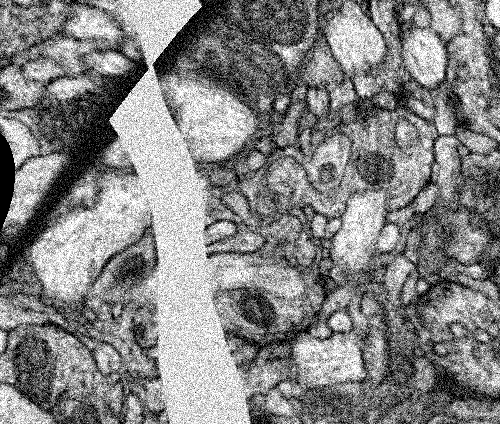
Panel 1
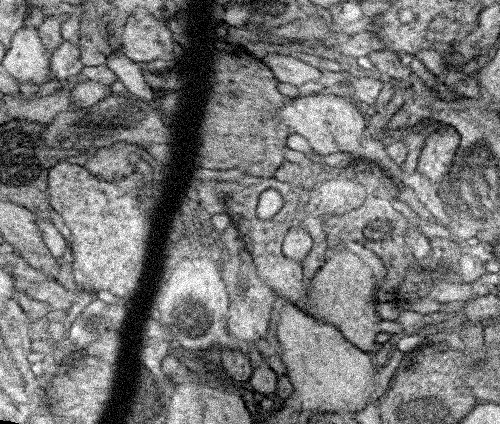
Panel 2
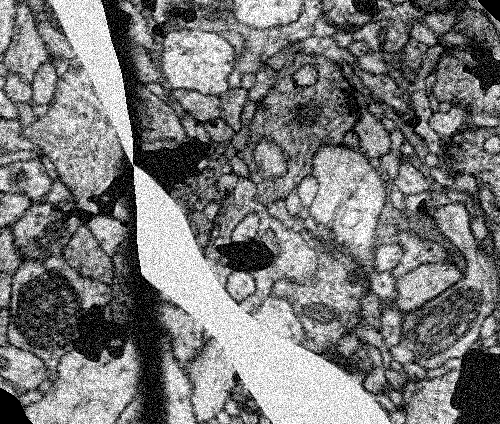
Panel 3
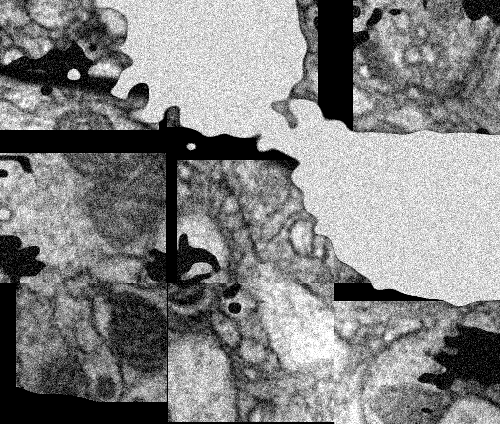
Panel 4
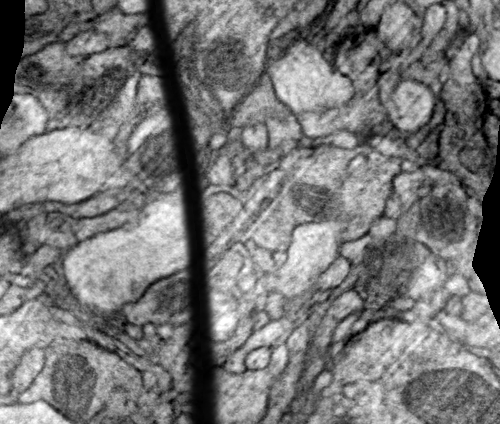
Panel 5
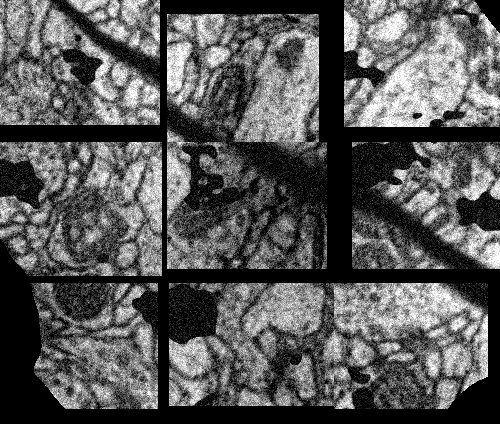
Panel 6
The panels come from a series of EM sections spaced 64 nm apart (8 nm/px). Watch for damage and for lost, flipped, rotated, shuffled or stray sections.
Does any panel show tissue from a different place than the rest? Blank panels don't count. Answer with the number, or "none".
none

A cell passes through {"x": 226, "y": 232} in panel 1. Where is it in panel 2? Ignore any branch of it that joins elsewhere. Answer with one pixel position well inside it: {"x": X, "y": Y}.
{"x": 297, "y": 244}

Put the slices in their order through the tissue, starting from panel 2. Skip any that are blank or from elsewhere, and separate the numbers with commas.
2, 3, 4, 1, 5, 6

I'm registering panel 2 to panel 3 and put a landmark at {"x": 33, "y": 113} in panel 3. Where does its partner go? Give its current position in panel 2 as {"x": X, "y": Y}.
{"x": 62, "y": 267}

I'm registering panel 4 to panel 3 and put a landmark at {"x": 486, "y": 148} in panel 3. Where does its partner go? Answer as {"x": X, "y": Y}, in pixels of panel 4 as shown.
{"x": 400, "y": 30}

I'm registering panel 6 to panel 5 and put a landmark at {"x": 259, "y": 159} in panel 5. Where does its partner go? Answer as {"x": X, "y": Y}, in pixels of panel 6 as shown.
{"x": 264, "y": 210}

